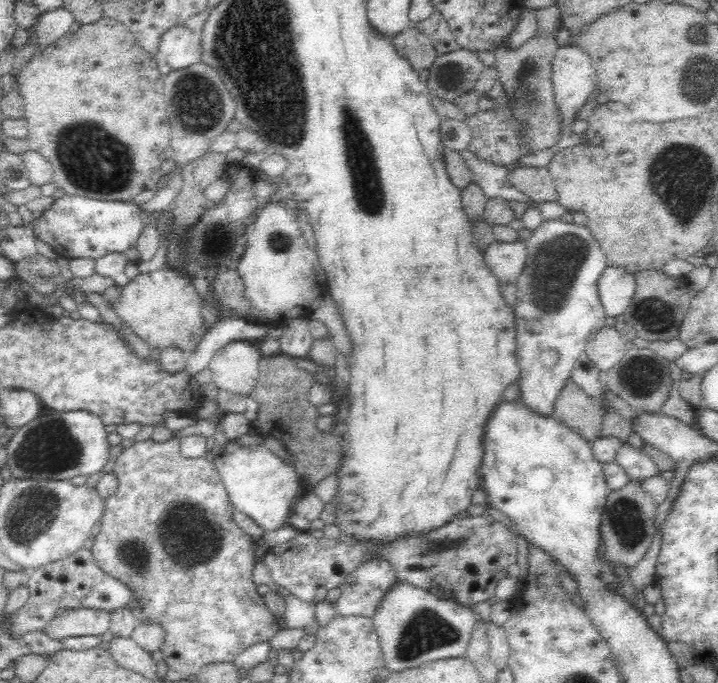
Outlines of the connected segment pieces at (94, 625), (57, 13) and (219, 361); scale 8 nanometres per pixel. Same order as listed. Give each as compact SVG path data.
M90 607L67 609L48 621L43 629L52 640L71 636L103 635L109 631L111 611Z
M65 6L42 13L40 24L36 28L35 44L37 44L37 50L46 48L48 44L52 44L58 38L70 33L70 28L72 28L74 22L74 16Z
M234 340L212 357L209 364L211 380L218 389L247 396L255 387L263 356L257 342Z

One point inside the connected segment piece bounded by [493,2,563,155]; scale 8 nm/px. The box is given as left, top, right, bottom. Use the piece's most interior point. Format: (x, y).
(525, 73)

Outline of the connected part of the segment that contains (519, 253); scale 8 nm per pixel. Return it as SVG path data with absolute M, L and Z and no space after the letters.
M494 242L483 254L485 263L501 283L515 283L526 266L525 242Z

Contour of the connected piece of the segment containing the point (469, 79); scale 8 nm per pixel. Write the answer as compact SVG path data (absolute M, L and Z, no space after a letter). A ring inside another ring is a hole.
M458 49L438 55L429 68L429 79L426 81L430 93L453 102L456 98L472 92L473 87L485 66L477 52Z

